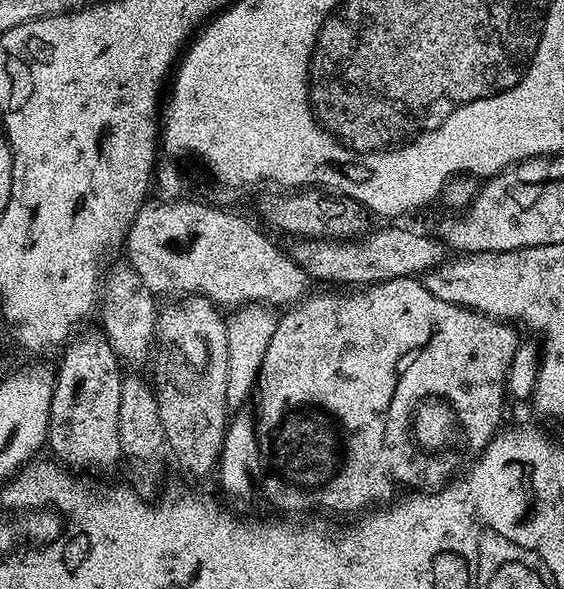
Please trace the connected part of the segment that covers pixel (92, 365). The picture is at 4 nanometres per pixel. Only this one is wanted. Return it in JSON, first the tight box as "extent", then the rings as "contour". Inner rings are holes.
{"extent":[47,331,122,474],"contour":[[[103,331],[84,332],[63,349],[50,402],[47,447],[65,469],[76,474],[104,472],[122,460],[119,407],[122,399],[121,361]]]}

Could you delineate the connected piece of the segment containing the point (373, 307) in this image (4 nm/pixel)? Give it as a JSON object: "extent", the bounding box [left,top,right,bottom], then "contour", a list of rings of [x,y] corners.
{"extent":[254,276,518,516],"contour":[[[407,276],[406,278],[394,278],[390,282],[382,282],[381,284],[369,284],[367,286],[361,287],[359,290],[352,290],[352,292],[347,296],[347,291],[344,290],[330,290],[334,292],[320,292],[317,296],[309,295],[307,298],[299,301],[295,306],[289,307],[287,309],[288,312],[279,317],[277,322],[277,329],[274,330],[274,336],[270,340],[270,344],[266,348],[266,354],[264,361],[261,364],[259,381],[254,389],[254,403],[256,402],[256,408],[254,407],[254,415],[256,418],[256,433],[258,434],[258,442],[260,443],[260,455],[264,458],[264,466],[265,473],[262,477],[262,492],[268,495],[268,500],[273,504],[274,507],[277,508],[277,513],[280,514],[292,514],[288,512],[312,512],[308,514],[328,514],[324,512],[337,512],[340,516],[348,516],[351,512],[356,512],[355,514],[363,513],[365,510],[375,509],[377,506],[383,505],[385,502],[391,501],[393,496],[390,494],[390,480],[392,480],[392,476],[394,476],[394,452],[400,452],[400,446],[402,446],[402,402],[408,402],[408,404],[415,404],[415,402],[410,402],[410,390],[406,392],[406,380],[404,380],[404,386],[400,386],[402,384],[402,380],[398,380],[400,376],[406,376],[406,374],[402,374],[402,370],[404,368],[410,368],[412,364],[412,352],[414,352],[414,348],[416,350],[422,350],[422,352],[416,352],[416,356],[420,358],[430,358],[430,356],[444,356],[444,368],[446,368],[446,372],[458,372],[458,374],[444,374],[446,378],[444,378],[444,392],[441,394],[439,399],[451,404],[453,412],[456,414],[456,418],[459,424],[459,427],[463,429],[465,426],[470,426],[470,430],[474,430],[474,438],[470,438],[466,441],[467,447],[469,449],[474,450],[473,453],[479,454],[483,452],[484,447],[489,444],[490,441],[494,437],[496,437],[497,432],[501,431],[502,424],[500,424],[500,419],[504,416],[504,400],[506,401],[506,389],[504,387],[504,383],[506,382],[506,374],[510,370],[510,361],[514,358],[514,350],[516,349],[516,345],[518,343],[518,337],[516,337],[517,329],[513,327],[511,323],[495,320],[493,316],[484,316],[481,312],[475,312],[473,308],[463,308],[462,306],[458,306],[457,304],[451,304],[450,302],[442,302],[442,298],[434,298],[434,294],[430,294],[430,290],[426,290],[426,286],[415,276]]]}

